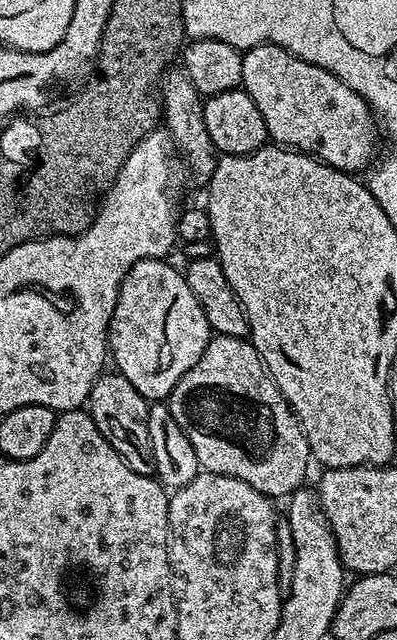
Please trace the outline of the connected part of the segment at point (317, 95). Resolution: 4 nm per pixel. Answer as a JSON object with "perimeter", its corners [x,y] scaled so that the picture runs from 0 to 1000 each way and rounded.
{"perimeter":[[[665,69],[637,72],[612,84],[607,134],[657,173],[673,214],[685,223],[748,234],[758,241],[781,241],[821,259],[866,266],[872,272],[922,267],[937,258],[935,239],[945,234],[950,192],[935,177],[935,164],[907,147],[889,144],[879,131],[839,119],[839,113],[819,113],[819,106],[798,106],[798,100],[758,94],[718,75]]]}

